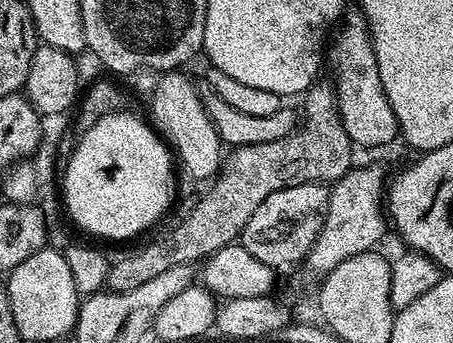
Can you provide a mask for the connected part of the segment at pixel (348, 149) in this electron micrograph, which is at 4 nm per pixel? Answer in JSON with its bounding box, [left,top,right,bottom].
[106,82,354,292]

